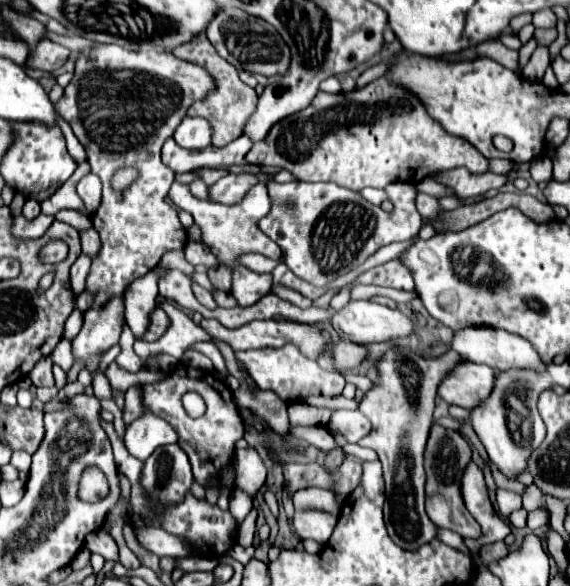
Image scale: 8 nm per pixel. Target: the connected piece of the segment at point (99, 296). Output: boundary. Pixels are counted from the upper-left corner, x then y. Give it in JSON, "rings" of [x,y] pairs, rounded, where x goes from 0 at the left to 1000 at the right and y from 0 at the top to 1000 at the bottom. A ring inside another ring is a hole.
{"rings":[[[167,75],[153,89],[146,85],[132,102],[132,123],[128,137],[114,150],[111,167],[100,177],[100,188],[107,198],[125,212],[132,232],[146,246],[153,259],[153,273],[160,280],[163,297],[170,297],[181,311],[181,345],[174,358],[160,369],[160,379],[167,392],[177,403],[181,423],[174,437],[160,451],[160,468],[153,474],[153,495],[167,498],[163,522],[149,532],[149,549],[142,567],[128,580],[128,604],[132,614],[149,614],[153,631],[163,635],[163,666],[174,683],[195,683],[195,659],[181,635],[170,635],[177,608],[209,584],[212,553],[216,553],[216,498],[223,488],[240,478],[244,471],[254,471],[261,461],[268,461],[282,437],[296,427],[321,423],[328,413],[328,392],[318,386],[307,352],[293,345],[293,328],[304,314],[304,294],[289,287],[282,276],[282,249],[293,235],[304,232],[314,208],[325,201],[332,181],[346,171],[356,171],[363,157],[377,150],[370,130],[363,119],[349,116],[346,109],[314,102],[300,96],[296,89],[258,82],[244,89],[219,85],[205,75]],[[209,287],[237,287],[244,294],[240,307],[230,314],[230,321],[219,324],[198,324],[195,321],[195,300]]]}

